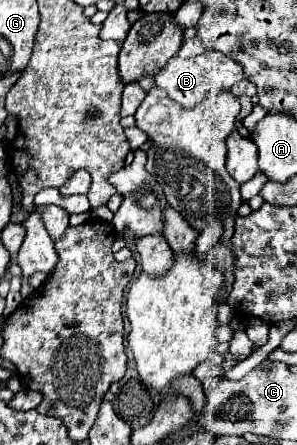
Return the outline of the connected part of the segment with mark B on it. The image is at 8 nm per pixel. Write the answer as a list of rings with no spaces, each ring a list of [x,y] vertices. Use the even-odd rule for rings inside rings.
[[[206,51],[202,55],[196,55],[192,59],[182,59],[178,55],[174,55],[156,75],[154,81],[160,89],[164,89],[168,93],[170,99],[174,99],[176,103],[184,105],[184,107],[194,107],[196,103],[202,101],[202,97],[206,93],[218,93],[218,91],[228,91],[234,83],[238,83],[244,77],[242,67],[226,57],[220,51]]]

